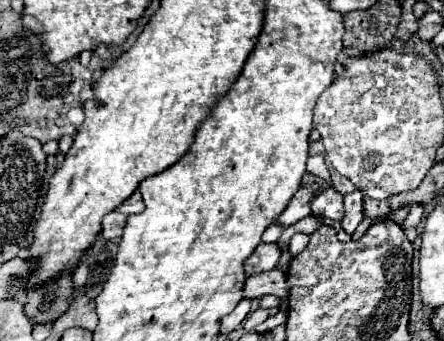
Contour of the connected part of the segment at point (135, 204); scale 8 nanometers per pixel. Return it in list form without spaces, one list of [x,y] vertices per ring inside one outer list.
[[[135,190],[135,192],[133,192],[133,196],[131,196],[131,198],[127,198],[127,200],[125,200],[117,210],[129,216],[129,214],[139,214],[139,212],[143,212],[143,208],[145,208],[145,206],[143,206],[141,192],[139,192],[139,190]]]

